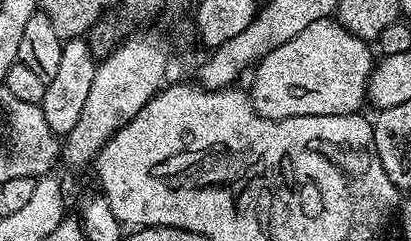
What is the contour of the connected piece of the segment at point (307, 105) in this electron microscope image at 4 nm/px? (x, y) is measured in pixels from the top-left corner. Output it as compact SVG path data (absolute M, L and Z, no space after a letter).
M335 19L310 23L290 39L290 43L282 43L282 47L274 47L270 55L266 55L255 66L252 77L250 96L252 106L266 119L281 121L302 115L350 115L360 113L366 105L368 96L368 80L374 68L374 58L369 42L355 37L346 27L342 27Z

